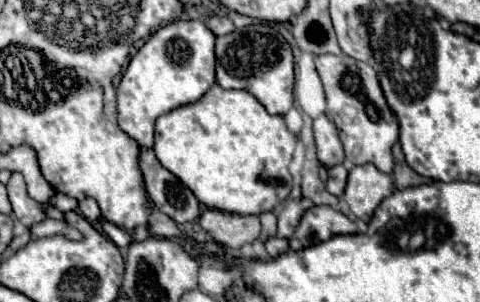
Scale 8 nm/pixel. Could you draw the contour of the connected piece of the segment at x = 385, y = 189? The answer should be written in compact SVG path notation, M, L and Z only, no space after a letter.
M373 163L357 165L349 171L345 199L361 221L369 221L375 207L395 191L393 179L387 173L381 173Z

